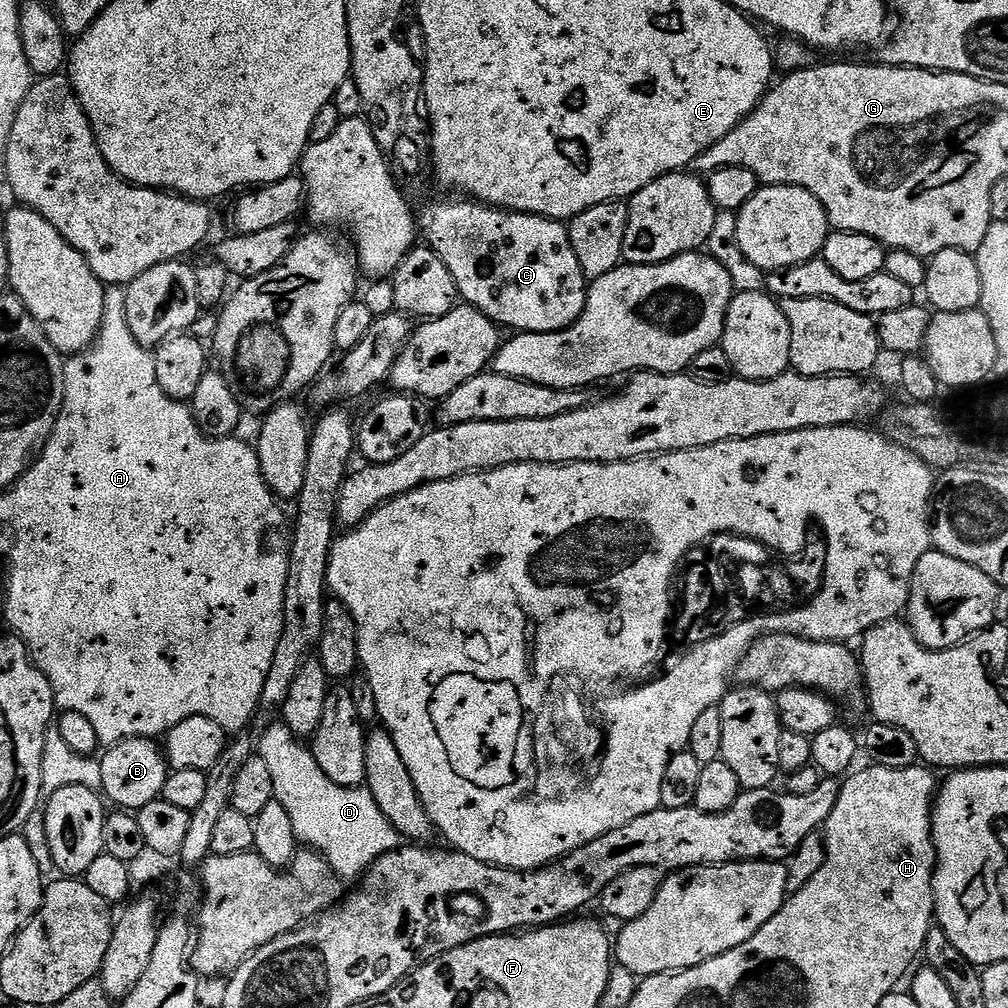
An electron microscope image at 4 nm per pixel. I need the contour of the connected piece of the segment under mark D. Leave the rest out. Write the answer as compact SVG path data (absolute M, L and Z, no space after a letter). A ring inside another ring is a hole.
M283 722L272 724L258 740L258 754L266 767L270 769L270 778L274 782L274 798L282 802L286 814L290 814L290 823L294 825L294 834L301 845L307 846L311 851L320 853L340 877L341 881L355 881L363 877L376 860L386 853L401 847L402 837L399 830L382 814L378 802L374 802L374 794L368 792L367 787L343 788L338 782L330 782L326 774L322 774L322 766L314 758L311 747L295 736Z

